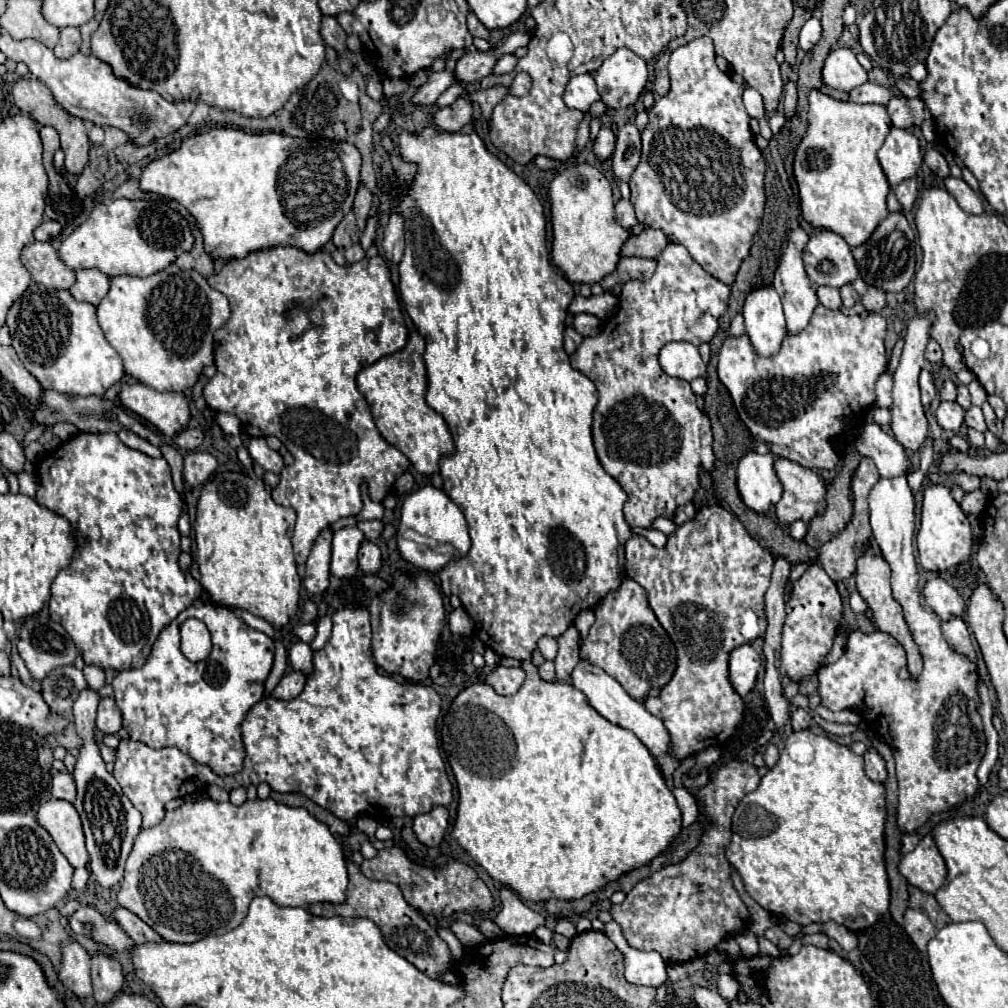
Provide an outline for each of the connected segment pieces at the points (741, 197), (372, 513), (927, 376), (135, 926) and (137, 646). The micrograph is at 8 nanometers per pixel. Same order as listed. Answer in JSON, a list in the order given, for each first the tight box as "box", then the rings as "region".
[{"box":[630,38,766,284],"region":[[[696,38],[670,56],[670,92],[656,100],[648,110],[650,122],[642,132],[642,158],[630,178],[632,204],[640,222],[664,230],[670,242],[684,244],[690,256],[714,278],[732,284],[742,260],[750,252],[752,236],[760,224],[764,208],[764,172],[766,164],[754,144],[748,128],[750,116],[742,104],[744,86],[726,76],[714,62],[714,44],[710,38]]]},{"box":[358,498,384,520],"region":[[[366,498],[366,500],[364,500],[364,508],[362,508],[362,512],[358,514],[358,520],[374,520],[374,518],[380,520],[382,514],[384,514],[384,506],[378,504],[378,502],[372,502],[370,498]]]},{"box":[920,370,936,408],"region":[[[928,370],[920,372],[920,390],[922,390],[922,404],[924,408],[930,406],[930,402],[936,398],[936,386],[934,386],[934,378]]]},{"box":[114,908,162,944],"region":[[[116,908],[114,910],[114,918],[116,922],[122,926],[122,930],[136,942],[136,944],[144,944],[144,942],[162,942],[162,936],[156,934],[146,922],[142,922],[136,914],[132,914],[126,908]]]},{"box":[36,432,202,672],"region":[[[110,432],[110,434],[78,434],[76,438],[64,442],[52,456],[42,460],[42,468],[38,472],[40,478],[40,486],[36,492],[36,502],[40,506],[46,506],[48,510],[64,516],[70,520],[72,528],[76,530],[76,534],[80,536],[80,546],[74,554],[72,564],[66,570],[60,570],[60,574],[56,576],[54,584],[52,584],[52,598],[48,602],[50,608],[50,618],[58,624],[62,624],[62,628],[68,632],[68,636],[72,638],[72,642],[76,644],[78,654],[82,656],[84,664],[90,666],[98,666],[106,672],[120,672],[120,670],[130,670],[136,662],[136,658],[146,660],[148,654],[152,652],[152,646],[156,642],[156,638],[160,636],[160,632],[182,612],[186,610],[198,596],[202,596],[202,584],[192,578],[190,572],[182,572],[178,566],[178,556],[180,556],[180,532],[178,532],[178,516],[180,516],[180,506],[182,506],[182,498],[176,492],[174,484],[172,484],[172,474],[170,474],[170,466],[168,462],[160,456],[160,458],[150,458],[144,452],[132,450],[126,444],[120,442],[118,434]]]}]

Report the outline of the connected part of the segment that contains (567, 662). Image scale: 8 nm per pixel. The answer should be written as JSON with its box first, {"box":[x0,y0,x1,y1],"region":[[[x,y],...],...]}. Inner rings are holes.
{"box":[554,626,580,682],"region":[[[572,626],[572,628],[568,628],[566,634],[562,634],[558,638],[558,656],[554,660],[554,664],[556,664],[556,680],[564,682],[564,680],[570,678],[572,670],[580,662],[578,650],[580,650],[580,636],[578,636],[578,630]]]}

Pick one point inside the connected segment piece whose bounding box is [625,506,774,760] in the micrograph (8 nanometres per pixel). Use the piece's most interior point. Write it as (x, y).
(706, 586)

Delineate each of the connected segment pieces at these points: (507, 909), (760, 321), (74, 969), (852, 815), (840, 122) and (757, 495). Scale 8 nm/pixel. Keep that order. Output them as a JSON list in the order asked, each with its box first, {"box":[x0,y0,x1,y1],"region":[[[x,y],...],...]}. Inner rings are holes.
[{"box":[494,890,544,934],"region":[[[502,890],[502,910],[496,914],[494,924],[504,934],[532,934],[544,922],[544,916],[530,910],[512,890]]]},{"box":[742,286,786,356],"region":[[[774,286],[750,290],[742,314],[746,320],[746,334],[750,336],[756,352],[760,356],[776,354],[782,338],[786,336],[786,322],[780,296]]]},{"box":[58,942,92,998],"region":[[[66,942],[62,946],[62,968],[58,978],[78,998],[92,996],[90,954],[78,942]]]},{"box":[726,730,890,932],"region":[[[800,730],[794,732],[786,738],[784,742],[784,750],[782,756],[778,760],[778,764],[774,768],[768,770],[768,774],[760,780],[760,786],[746,794],[742,798],[742,802],[738,804],[734,816],[732,816],[732,842],[726,848],[726,858],[728,862],[738,870],[738,874],[742,876],[748,894],[768,912],[772,912],[774,916],[798,922],[800,926],[808,926],[812,922],[816,924],[826,924],[826,922],[836,922],[846,926],[852,932],[860,932],[864,928],[870,928],[878,922],[880,916],[884,916],[888,912],[888,904],[890,904],[890,886],[888,886],[888,874],[886,874],[886,862],[884,862],[884,830],[886,830],[886,788],[882,782],[872,782],[866,774],[864,774],[864,760],[862,756],[854,754],[848,746],[828,738],[828,736],[818,736],[810,730]]]},{"box":[794,90,890,248],"region":[[[810,90],[808,100],[808,128],[794,156],[802,218],[816,228],[840,234],[854,248],[864,244],[888,216],[886,196],[890,184],[876,152],[888,136],[890,118],[884,106],[840,102],[820,90]]]},{"box":[738,452,782,514],"region":[[[748,452],[738,462],[738,490],[748,508],[758,514],[770,510],[782,498],[782,482],[774,470],[776,456],[772,452]]]}]

